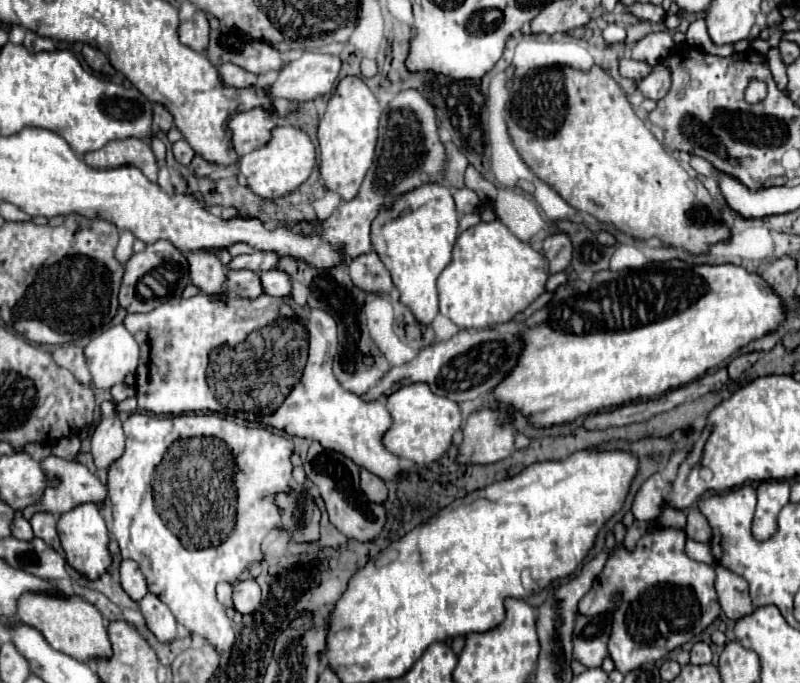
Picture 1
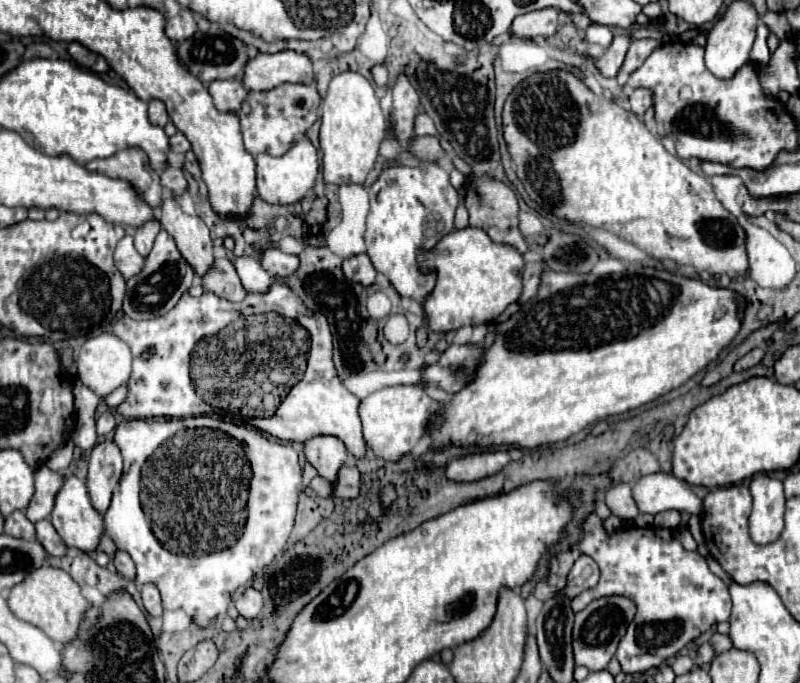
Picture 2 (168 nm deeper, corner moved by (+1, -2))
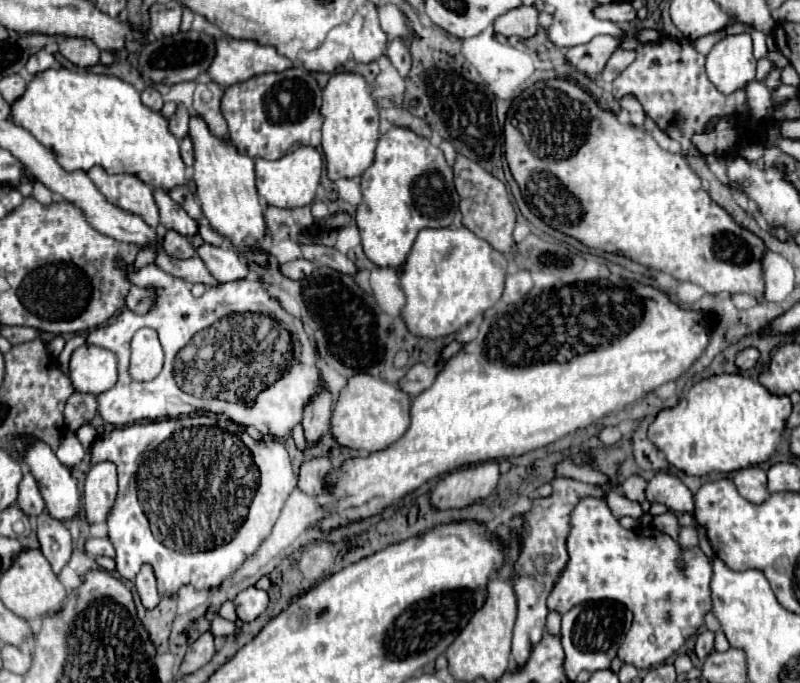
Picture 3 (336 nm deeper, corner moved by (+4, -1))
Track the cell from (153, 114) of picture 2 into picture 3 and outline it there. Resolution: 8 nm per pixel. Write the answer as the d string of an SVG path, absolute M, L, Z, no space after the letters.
M145 88L143 92L141 92L141 100L143 100L143 104L145 106L149 106L151 110L161 110L161 106L163 106L163 98L161 98L161 94L155 90L155 88Z

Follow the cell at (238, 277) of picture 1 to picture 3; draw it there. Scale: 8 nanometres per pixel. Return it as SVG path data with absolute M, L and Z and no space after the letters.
M159 252L155 256L155 266L165 270L167 274L181 278L185 282L191 282L191 284L195 284L195 282L201 282L205 286L217 284L217 280L209 274L209 270L205 270L205 264L197 256L193 256L189 260L177 260L177 258L171 258L165 252Z

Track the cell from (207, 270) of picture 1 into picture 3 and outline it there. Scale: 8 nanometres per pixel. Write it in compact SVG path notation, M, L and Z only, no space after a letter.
M155 188L153 190L153 198L155 198L155 204L159 208L159 216L161 216L161 224L169 230L177 230L179 234L185 234L185 236L193 236L197 234L197 222L193 218L189 218L189 214L177 204L171 200L171 196L161 190L161 188Z

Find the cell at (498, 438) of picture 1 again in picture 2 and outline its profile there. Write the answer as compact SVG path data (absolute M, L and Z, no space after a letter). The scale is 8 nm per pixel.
M486 451L478 455L464 455L448 463L446 477L452 481L476 481L498 473L510 461L508 451Z

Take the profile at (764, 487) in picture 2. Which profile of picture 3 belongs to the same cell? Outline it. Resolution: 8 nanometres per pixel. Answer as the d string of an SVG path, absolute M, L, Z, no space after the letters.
M757 466L737 470L733 482L735 482L739 494L749 502L765 502L765 498L769 498L767 474L765 474L765 470L757 468Z

